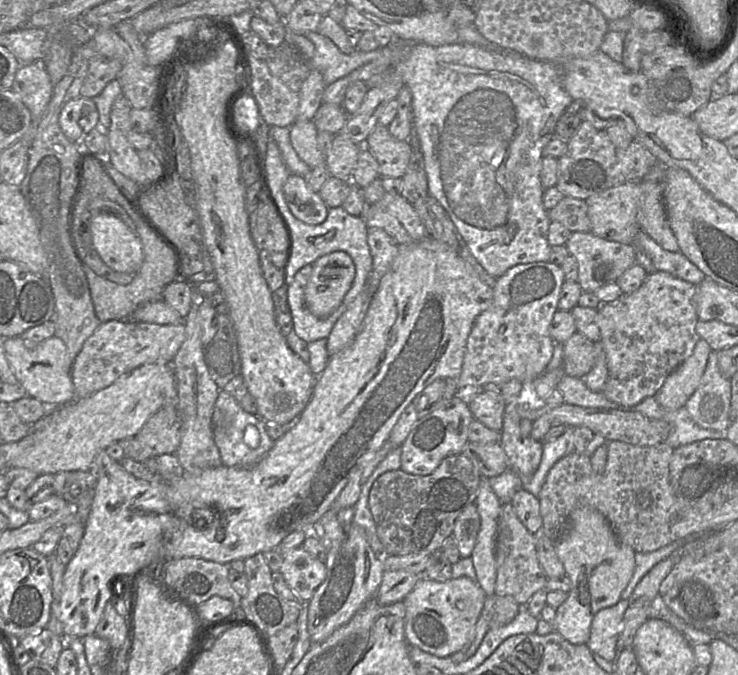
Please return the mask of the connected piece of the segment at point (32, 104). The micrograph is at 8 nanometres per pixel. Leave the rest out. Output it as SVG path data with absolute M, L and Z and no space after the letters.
M41 61L22 64L17 70L11 90L31 112L32 120L38 121L52 99L54 85Z

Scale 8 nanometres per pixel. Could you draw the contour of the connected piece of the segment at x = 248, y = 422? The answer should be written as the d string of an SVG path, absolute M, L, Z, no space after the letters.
M219 391L213 413L213 432L223 465L246 468L258 463L274 445L267 426L268 423L258 415L246 412L229 393Z

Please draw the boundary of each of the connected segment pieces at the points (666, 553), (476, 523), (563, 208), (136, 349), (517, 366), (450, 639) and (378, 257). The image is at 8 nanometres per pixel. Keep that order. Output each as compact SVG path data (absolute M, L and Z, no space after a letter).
M677 540L662 547L656 551L641 553L635 552L635 569L627 586L621 593L622 599L629 599L633 590L640 580L660 561L669 557L671 554L680 549L687 540Z
M474 503L469 504L456 518L452 535L461 557L470 557L480 530L481 519Z
M565 197L548 210L551 221L560 222L570 231L591 232L591 222L585 200Z
M133 320L100 323L84 342L72 365L74 397L71 402L87 398L113 384L122 375L146 364L171 364L186 339L184 322L160 325Z
M549 261L518 264L518 265L515 265L515 266L509 268L504 274L502 274L501 276L496 278L495 285L492 288L493 289L493 295L494 295L493 296L493 301L492 301L491 305L486 310L481 312L476 317L474 323L473 323L473 326L471 328L471 331L468 335L467 343L466 343L466 347L465 347L465 354L464 354L463 363L462 363L462 370L461 370L461 373L460 373L459 377L457 378L458 391L455 395L456 397L461 398L464 402L466 402L468 404L469 400L470 400L470 397L474 396L478 391L480 391L485 384L488 384L488 383L502 384L502 383L505 383L505 382L507 382L511 379L519 379L522 382L523 381L534 381L538 376L540 376L543 372L545 372L546 367L547 367L548 363L550 362L550 360L553 356L553 353L554 353L554 350L555 350L556 346L557 345L562 345L562 344L556 344L555 341L552 339L552 337L550 335L550 325L551 325L551 322L552 322L552 319L553 319L553 315L558 310L558 301L559 301L559 297L560 297L561 288L562 288L562 285L563 285L564 282L565 282L565 276L564 276L564 272L563 272L562 268L560 267L560 265L553 264Z
M421 576L402 600L405 606L405 637L414 645L434 656L450 657L461 650L472 637L484 606L486 594L477 582L467 576L444 582Z
M369 228L367 243L372 256L372 270L368 284L373 295L398 253L398 244L388 233L379 228Z

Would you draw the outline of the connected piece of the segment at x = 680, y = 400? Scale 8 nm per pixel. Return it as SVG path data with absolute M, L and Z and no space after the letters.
M700 338L692 354L666 378L654 395L662 408L674 411L686 404L701 381L711 351L707 341Z

